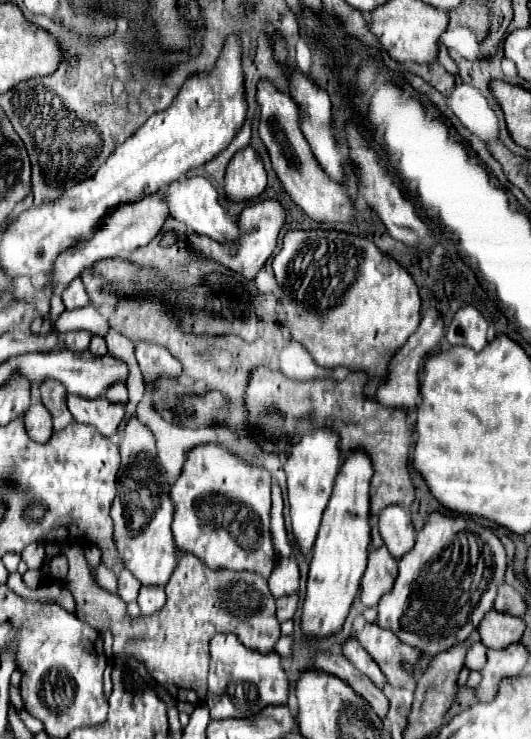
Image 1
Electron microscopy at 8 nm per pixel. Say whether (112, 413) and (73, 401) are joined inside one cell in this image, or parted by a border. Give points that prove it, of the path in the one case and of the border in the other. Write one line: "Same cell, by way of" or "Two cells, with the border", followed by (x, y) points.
Same cell, by way of (99, 421), (91, 408)

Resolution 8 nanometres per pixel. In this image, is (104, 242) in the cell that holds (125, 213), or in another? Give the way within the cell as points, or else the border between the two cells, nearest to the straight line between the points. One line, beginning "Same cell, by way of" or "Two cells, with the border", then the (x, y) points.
Same cell, by way of (112, 226)

